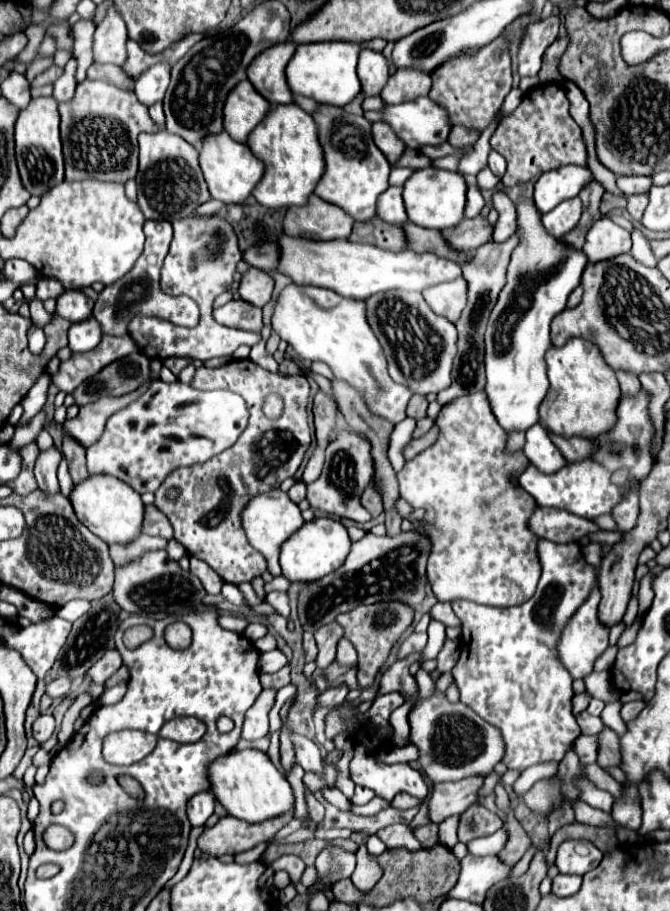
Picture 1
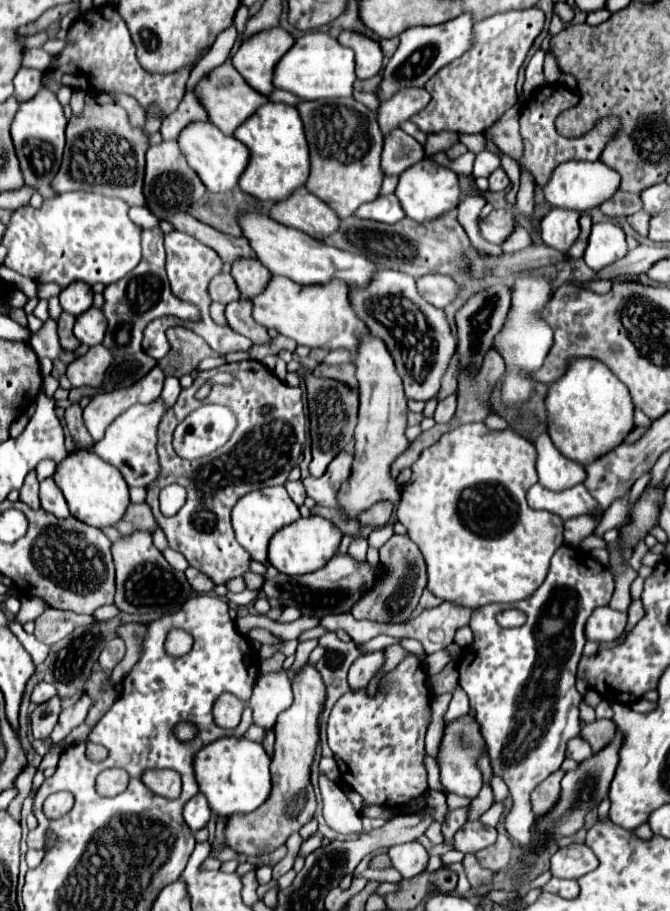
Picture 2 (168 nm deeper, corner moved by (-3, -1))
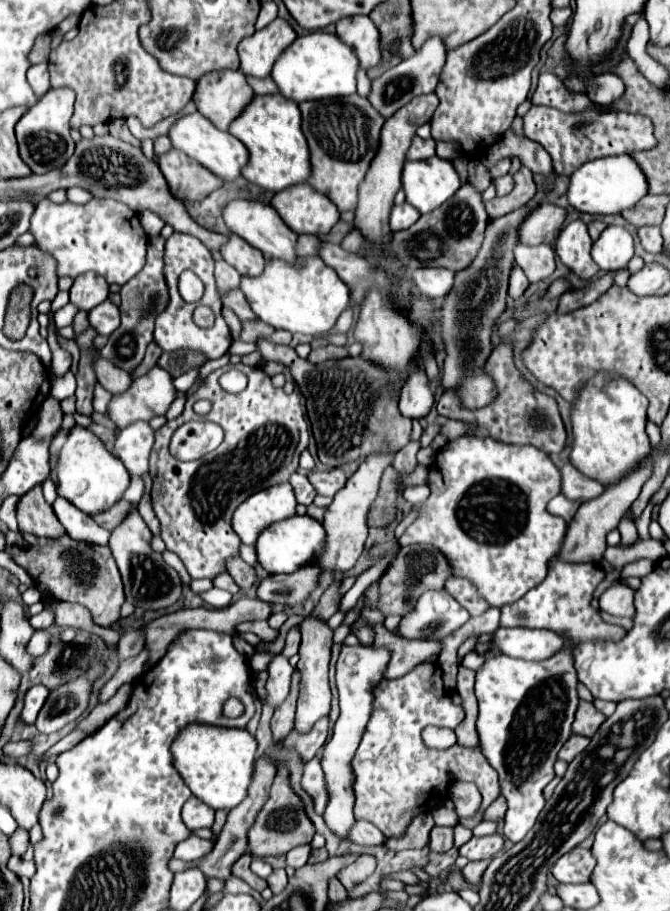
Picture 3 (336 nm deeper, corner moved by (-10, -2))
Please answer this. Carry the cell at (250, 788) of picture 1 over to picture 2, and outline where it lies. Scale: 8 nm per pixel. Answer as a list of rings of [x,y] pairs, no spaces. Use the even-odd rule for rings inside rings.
[[[219,738],[205,748],[197,750],[193,756],[193,770],[197,778],[199,792],[207,798],[209,808],[217,816],[231,816],[237,812],[253,812],[269,798],[271,788],[271,758],[259,742],[247,738]]]

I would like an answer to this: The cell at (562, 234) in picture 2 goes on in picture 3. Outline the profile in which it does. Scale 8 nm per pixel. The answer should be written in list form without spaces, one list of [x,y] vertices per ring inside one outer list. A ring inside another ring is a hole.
[[[580,219],[568,221],[560,229],[558,239],[554,243],[554,249],[560,261],[568,269],[572,269],[580,279],[586,279],[586,281],[600,271],[600,267],[590,257],[590,247],[592,247],[592,241],[588,237],[586,223]]]

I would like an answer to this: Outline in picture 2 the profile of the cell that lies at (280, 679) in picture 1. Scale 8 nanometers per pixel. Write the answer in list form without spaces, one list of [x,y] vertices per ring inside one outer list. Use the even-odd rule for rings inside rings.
[[[281,652],[273,654],[271,658],[265,658],[265,660],[261,660],[261,664],[259,664],[259,672],[261,672],[261,674],[277,672],[277,670],[283,668],[283,660],[285,660],[285,654],[281,654]]]

